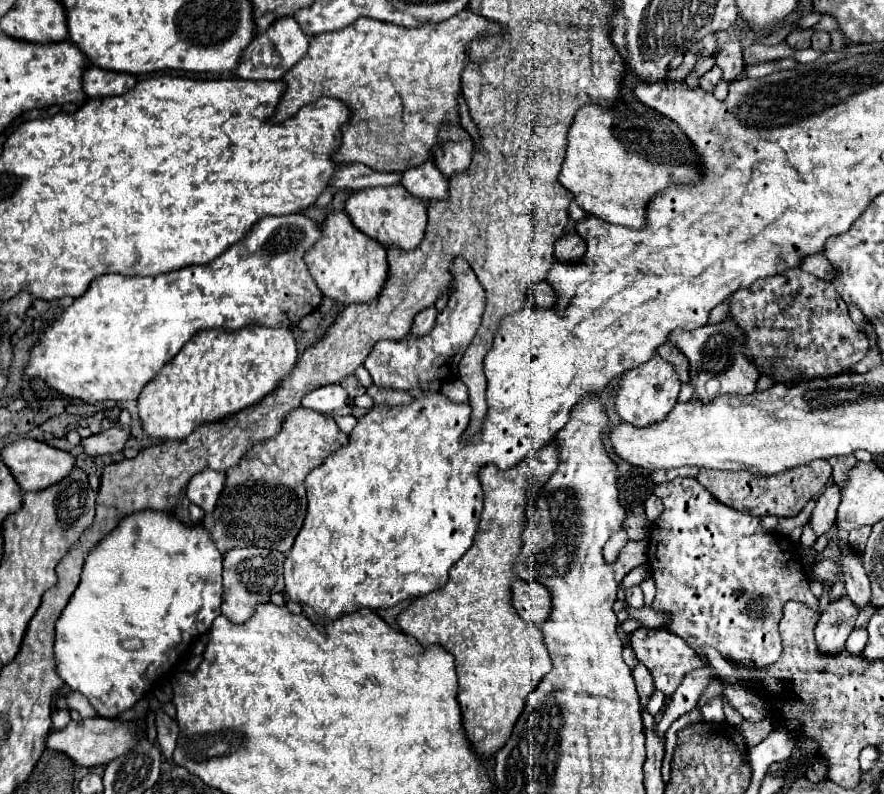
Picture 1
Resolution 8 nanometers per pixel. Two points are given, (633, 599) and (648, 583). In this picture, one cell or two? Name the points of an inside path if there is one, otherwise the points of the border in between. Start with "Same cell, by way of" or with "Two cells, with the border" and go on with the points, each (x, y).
Two cells, with the border (639, 586), (641, 587), (642, 593), (644, 594), (644, 601), (646, 603), (646, 606)

